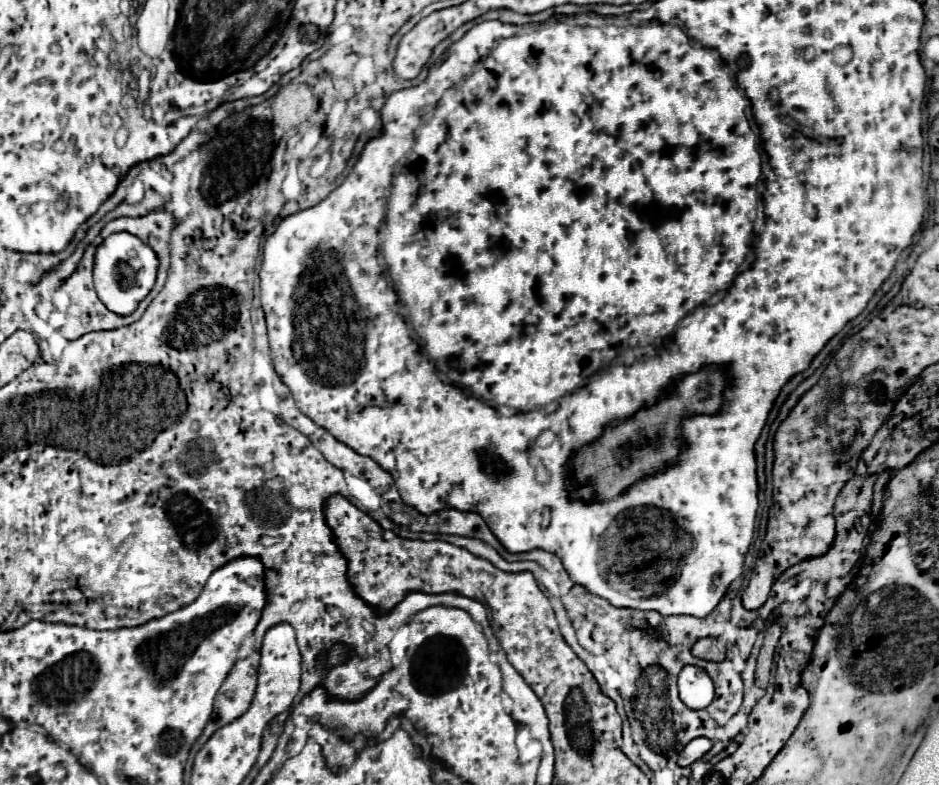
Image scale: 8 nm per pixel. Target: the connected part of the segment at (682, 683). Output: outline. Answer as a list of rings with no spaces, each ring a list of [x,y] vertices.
[[[686,665],[678,675],[680,699],[690,709],[704,709],[714,699],[714,683],[700,667]]]

